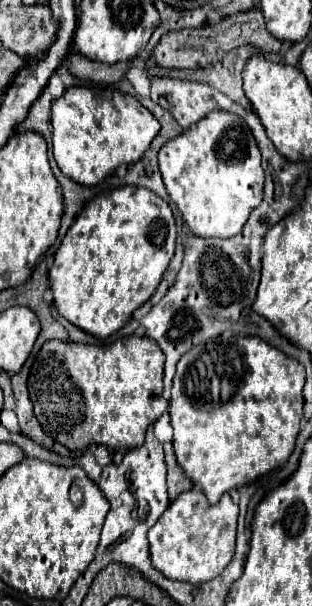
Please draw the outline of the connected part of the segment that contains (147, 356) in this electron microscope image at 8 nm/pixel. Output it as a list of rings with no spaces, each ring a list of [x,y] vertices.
[[[124,336],[112,344],[76,344],[62,340],[48,340],[30,370],[28,394],[34,404],[34,416],[38,418],[42,430],[62,446],[72,452],[86,450],[92,446],[106,446],[108,450],[136,448],[142,444],[150,424],[160,418],[168,402],[162,398],[162,378],[164,378],[164,356],[158,344],[146,336]]]

